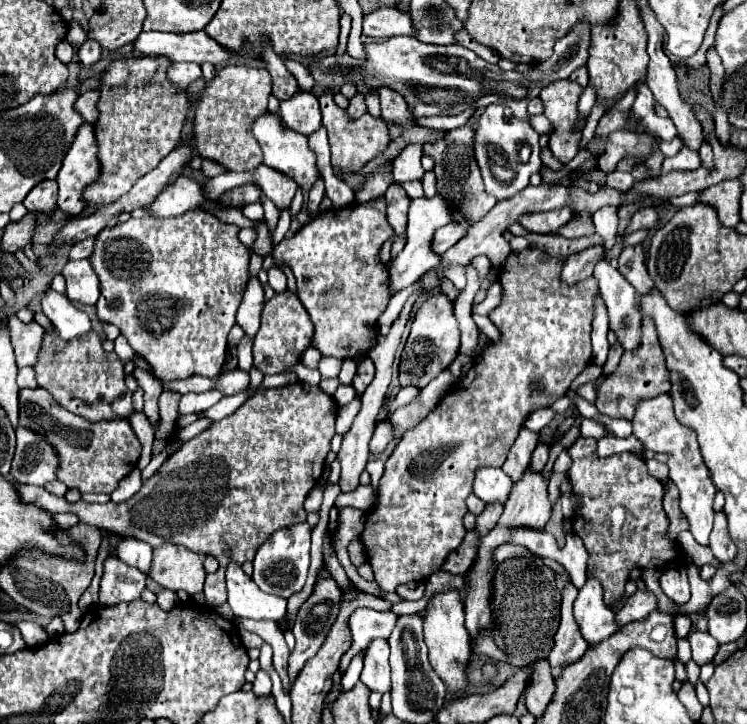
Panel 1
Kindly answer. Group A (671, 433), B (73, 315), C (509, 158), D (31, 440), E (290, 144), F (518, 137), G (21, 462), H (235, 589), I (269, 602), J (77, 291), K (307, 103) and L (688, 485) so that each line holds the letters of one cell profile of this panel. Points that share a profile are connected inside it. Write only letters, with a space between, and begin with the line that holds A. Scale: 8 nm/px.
A L
B
C F
D G
E
H I
J
K

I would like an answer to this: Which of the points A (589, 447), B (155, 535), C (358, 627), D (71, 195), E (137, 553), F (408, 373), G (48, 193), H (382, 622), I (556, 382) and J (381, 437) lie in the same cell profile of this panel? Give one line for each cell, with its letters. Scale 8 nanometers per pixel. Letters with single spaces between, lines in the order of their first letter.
A
B
C H
D
E
F
G
I
J

